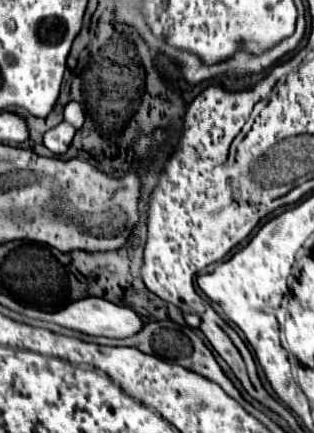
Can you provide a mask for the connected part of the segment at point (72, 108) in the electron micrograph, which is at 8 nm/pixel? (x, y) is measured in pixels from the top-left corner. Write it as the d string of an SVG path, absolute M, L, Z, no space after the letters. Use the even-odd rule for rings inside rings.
M69 102L65 106L65 122L71 124L71 126L75 126L75 128L81 128L83 120L85 120L85 116L83 116L81 106L77 102Z

